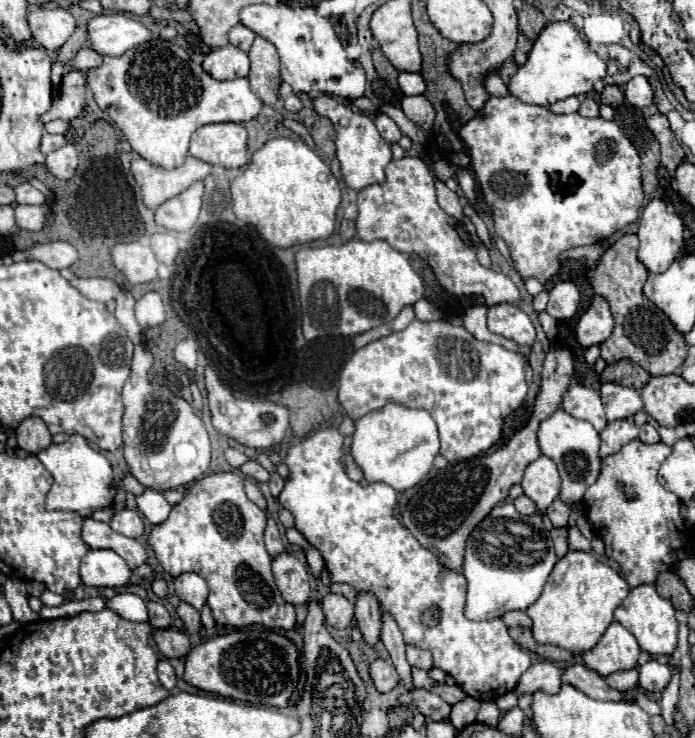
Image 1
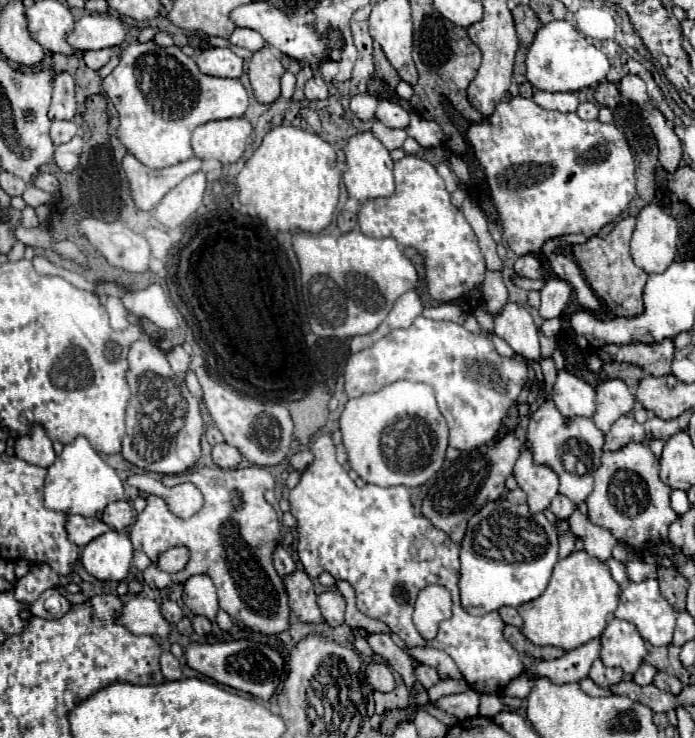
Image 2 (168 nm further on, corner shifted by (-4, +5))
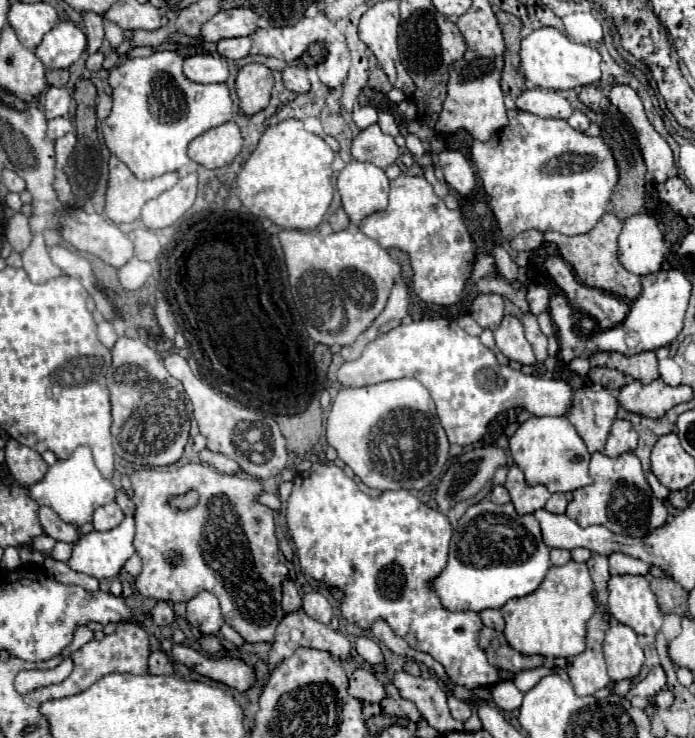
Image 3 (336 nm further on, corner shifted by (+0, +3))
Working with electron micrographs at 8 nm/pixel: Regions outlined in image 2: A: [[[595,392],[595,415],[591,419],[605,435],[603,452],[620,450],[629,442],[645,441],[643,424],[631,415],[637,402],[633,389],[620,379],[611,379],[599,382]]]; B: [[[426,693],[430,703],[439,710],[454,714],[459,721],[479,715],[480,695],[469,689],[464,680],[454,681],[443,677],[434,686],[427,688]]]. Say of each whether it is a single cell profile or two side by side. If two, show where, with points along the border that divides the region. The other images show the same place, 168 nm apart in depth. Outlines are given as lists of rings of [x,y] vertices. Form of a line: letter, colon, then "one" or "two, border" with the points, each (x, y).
A: two, border (630, 414), (623, 414), (609, 428), (605, 435)
B: two, border (468, 689), (458, 693), (443, 695), (435, 704)

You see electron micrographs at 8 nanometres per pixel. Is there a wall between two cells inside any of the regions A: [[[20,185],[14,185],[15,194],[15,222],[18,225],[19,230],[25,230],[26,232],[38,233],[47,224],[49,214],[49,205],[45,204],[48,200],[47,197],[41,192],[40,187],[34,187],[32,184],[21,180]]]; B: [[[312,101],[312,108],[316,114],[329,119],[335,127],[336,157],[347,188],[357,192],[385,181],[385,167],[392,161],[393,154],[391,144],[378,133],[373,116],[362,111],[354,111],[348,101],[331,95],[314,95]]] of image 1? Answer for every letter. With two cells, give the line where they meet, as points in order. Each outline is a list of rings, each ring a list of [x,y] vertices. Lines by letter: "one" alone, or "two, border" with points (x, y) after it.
A: two, border (44, 204), (17, 203), (15, 205)
B: one

